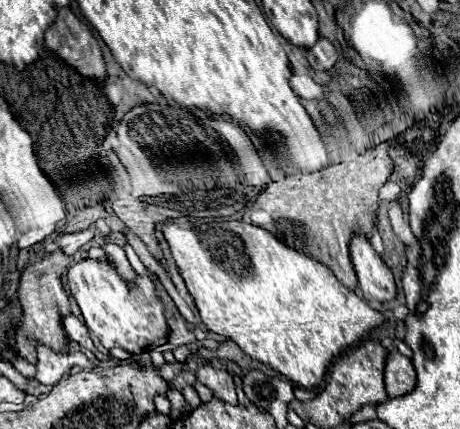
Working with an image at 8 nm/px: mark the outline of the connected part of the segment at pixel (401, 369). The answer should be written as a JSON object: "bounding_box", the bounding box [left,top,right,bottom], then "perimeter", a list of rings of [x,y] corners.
{"bounding_box":[384,350,416,398],"perimeter":[[[398,350],[386,356],[384,382],[386,382],[386,392],[390,398],[404,396],[412,392],[416,386],[416,370],[412,362],[406,356],[402,356]]]}

